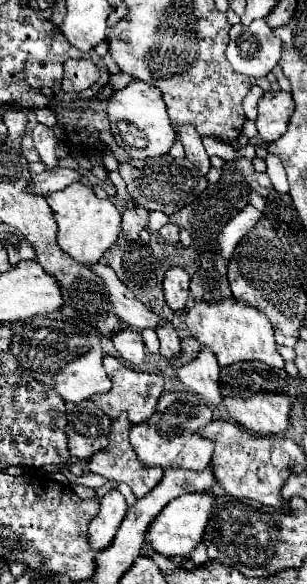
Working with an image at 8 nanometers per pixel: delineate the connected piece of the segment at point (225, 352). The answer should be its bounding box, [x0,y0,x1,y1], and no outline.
[185,297,285,369]

